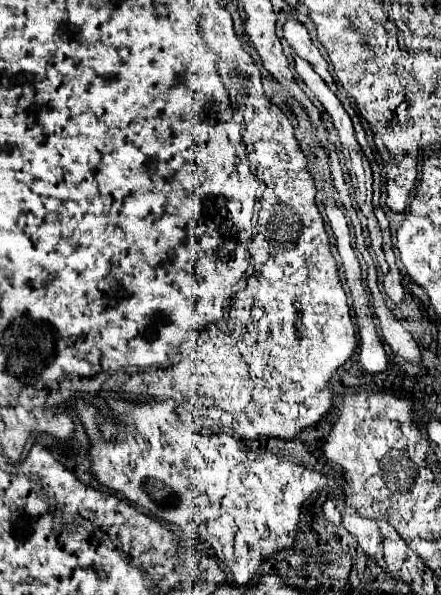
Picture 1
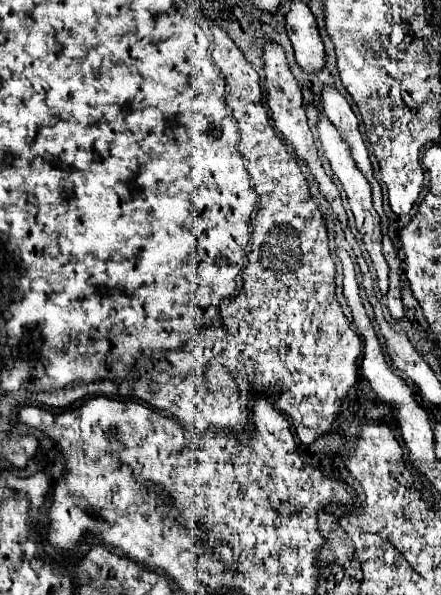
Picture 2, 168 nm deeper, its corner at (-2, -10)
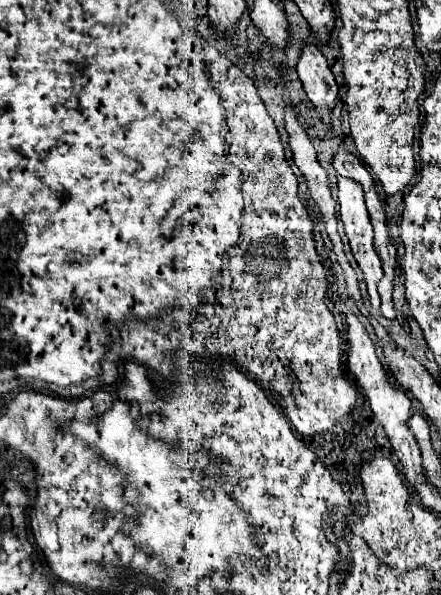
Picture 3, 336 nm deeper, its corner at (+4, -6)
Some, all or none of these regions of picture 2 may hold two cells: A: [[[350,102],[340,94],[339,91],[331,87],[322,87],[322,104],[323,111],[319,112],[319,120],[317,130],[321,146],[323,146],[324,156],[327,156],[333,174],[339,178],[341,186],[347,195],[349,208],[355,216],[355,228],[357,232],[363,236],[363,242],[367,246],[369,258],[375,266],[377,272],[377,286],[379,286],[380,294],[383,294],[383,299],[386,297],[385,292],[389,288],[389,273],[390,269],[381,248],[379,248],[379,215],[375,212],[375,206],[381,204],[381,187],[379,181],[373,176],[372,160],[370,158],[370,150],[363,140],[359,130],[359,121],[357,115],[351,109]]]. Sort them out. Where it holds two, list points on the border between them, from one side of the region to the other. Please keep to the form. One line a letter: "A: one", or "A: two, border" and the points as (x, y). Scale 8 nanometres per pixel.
A: two, border (322, 111), (347, 144), (352, 161), (370, 186), (372, 204)

